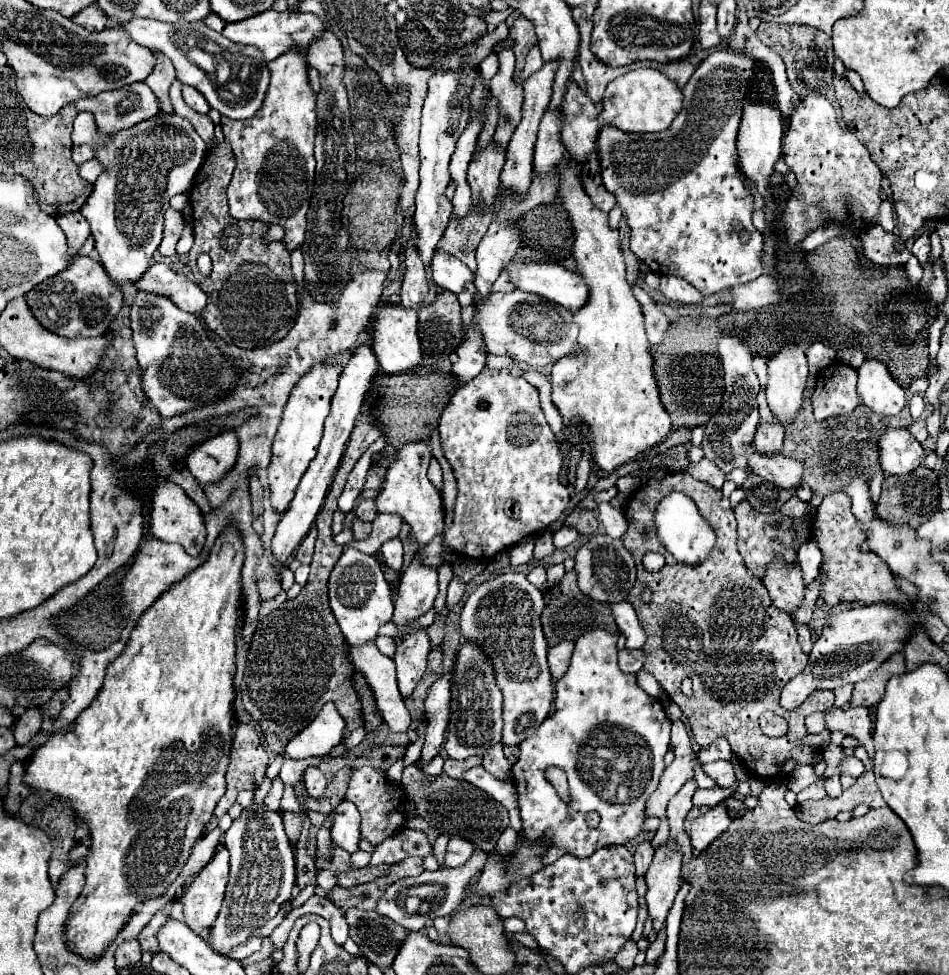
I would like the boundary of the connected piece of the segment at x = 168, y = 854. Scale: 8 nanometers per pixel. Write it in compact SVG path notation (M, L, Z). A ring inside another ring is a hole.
M228 525L228 529L222 529L220 537L216 539L216 545L212 547L208 559L194 573L188 573L188 577L180 579L176 585L172 585L172 589L164 591L156 599L156 603L142 613L134 631L130 633L126 649L122 651L122 655L118 659L114 659L108 665L100 693L96 695L92 705L88 705L88 709L84 709L84 713L80 713L80 717L76 717L76 725L72 725L72 729L68 729L68 733L50 735L48 741L36 749L34 757L30 759L30 763L26 767L24 781L28 785L32 785L36 789L46 789L46 791L62 797L64 801L68 801L68 805L74 809L74 813L78 817L84 817L84 821L88 821L88 827L90 827L92 845L90 845L90 853L86 855L86 887L82 889L80 897L74 901L74 905L70 909L70 917L66 921L68 949L86 957L86 959L100 957L104 953L108 943L116 937L120 927L128 921L128 917L132 915L132 911L138 903L166 893L168 885L176 879L176 875L184 867L184 863L190 855L190 847L194 845L194 841L198 837L202 837L202 833L214 813L214 807L218 805L218 801L226 793L224 775L226 775L226 767L230 761L230 745L232 745L232 729L234 729L232 727L232 723L234 723L232 703L234 703L236 629L238 629L238 617L240 617L240 579L242 579L240 571L242 571L242 565L244 565L244 547L240 545L240 537L236 537L236 525Z

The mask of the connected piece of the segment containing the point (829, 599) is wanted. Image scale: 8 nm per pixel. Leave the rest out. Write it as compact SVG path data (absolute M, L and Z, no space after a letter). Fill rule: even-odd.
M830 493L822 499L818 513L812 517L812 539L818 543L824 555L824 563L820 567L820 599L824 599L826 605L888 603L898 607L902 613L914 615L914 603L904 591L900 591L888 565L874 553L860 549L860 545L864 543L864 535L850 511L848 495Z

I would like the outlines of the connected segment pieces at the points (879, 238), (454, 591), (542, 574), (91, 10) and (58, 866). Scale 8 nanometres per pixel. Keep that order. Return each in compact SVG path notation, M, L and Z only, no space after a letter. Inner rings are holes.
M868 225L862 235L862 245L864 245L864 255L878 265L896 265L896 263L906 263L912 253L904 249L902 253L896 251L896 235L886 233L880 225Z
M454 577L454 579L450 581L450 585L448 585L448 595L446 595L446 613L442 615L442 619L448 617L448 613L450 613L452 607L462 599L462 595L464 595L464 583L462 583L458 577Z
M536 565L536 567L528 573L528 581L540 589L540 587L546 583L546 569L544 569L542 565Z
M90 5L82 9L72 17L72 21L76 21L76 25L82 25L88 31L102 31L108 25L108 17L100 11L98 5Z
M50 859L50 867L48 867L48 875L50 875L50 881L52 881L52 885L56 887L58 885L58 881L60 881L60 877L62 877L62 873L66 871L66 865L62 863L62 861L58 861L58 859Z

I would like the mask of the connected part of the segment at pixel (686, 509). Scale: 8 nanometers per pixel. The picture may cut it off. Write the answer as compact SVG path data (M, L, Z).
M668 493L658 503L658 507L654 511L654 527L656 527L658 541L666 547L666 551L672 553L676 557L676 561L686 563L686 565L698 565L700 561L710 557L710 553L716 545L714 529L702 517L702 513L696 509L696 503L684 493Z

